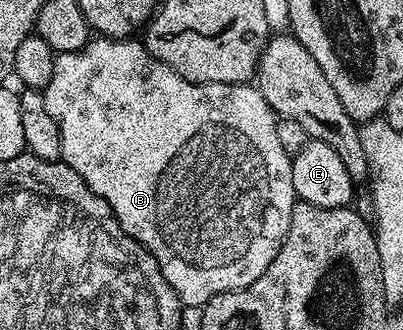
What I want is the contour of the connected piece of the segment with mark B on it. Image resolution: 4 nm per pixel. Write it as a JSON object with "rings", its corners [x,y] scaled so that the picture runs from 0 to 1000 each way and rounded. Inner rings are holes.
{"rings":[[[228,115],[203,152],[141,167],[134,236],[124,236],[124,248],[104,276],[114,333],[124,333],[124,358],[144,370],[149,485],[171,497],[203,539],[203,552],[213,552],[213,564],[233,576],[233,588],[243,588],[266,612],[323,724],[342,730],[387,785],[402,818],[402,842],[422,855],[422,867],[447,894],[449,924],[504,927],[541,888],[593,885],[600,873],[615,873],[620,855],[660,830],[670,794],[680,794],[720,697],[720,661],[739,609],[730,576],[725,473],[700,455],[700,427],[690,418],[685,379],[690,355],[660,309],[660,297],[650,297],[643,267],[623,252],[484,255],[372,167],[345,118]]]}

